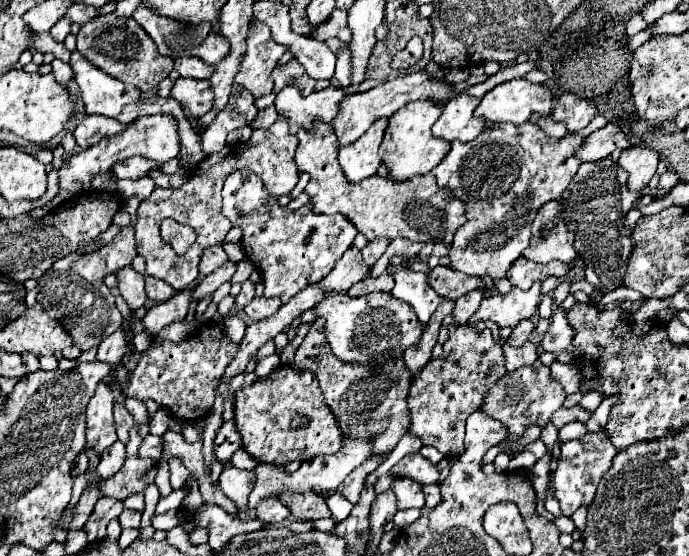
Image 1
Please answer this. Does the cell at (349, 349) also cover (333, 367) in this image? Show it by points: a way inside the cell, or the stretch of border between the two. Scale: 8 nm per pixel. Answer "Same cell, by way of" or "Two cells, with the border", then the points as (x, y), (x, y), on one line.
Two cells, with the border (316, 319), (324, 320), (324, 335), (331, 352), (344, 363), (376, 366), (403, 358)

